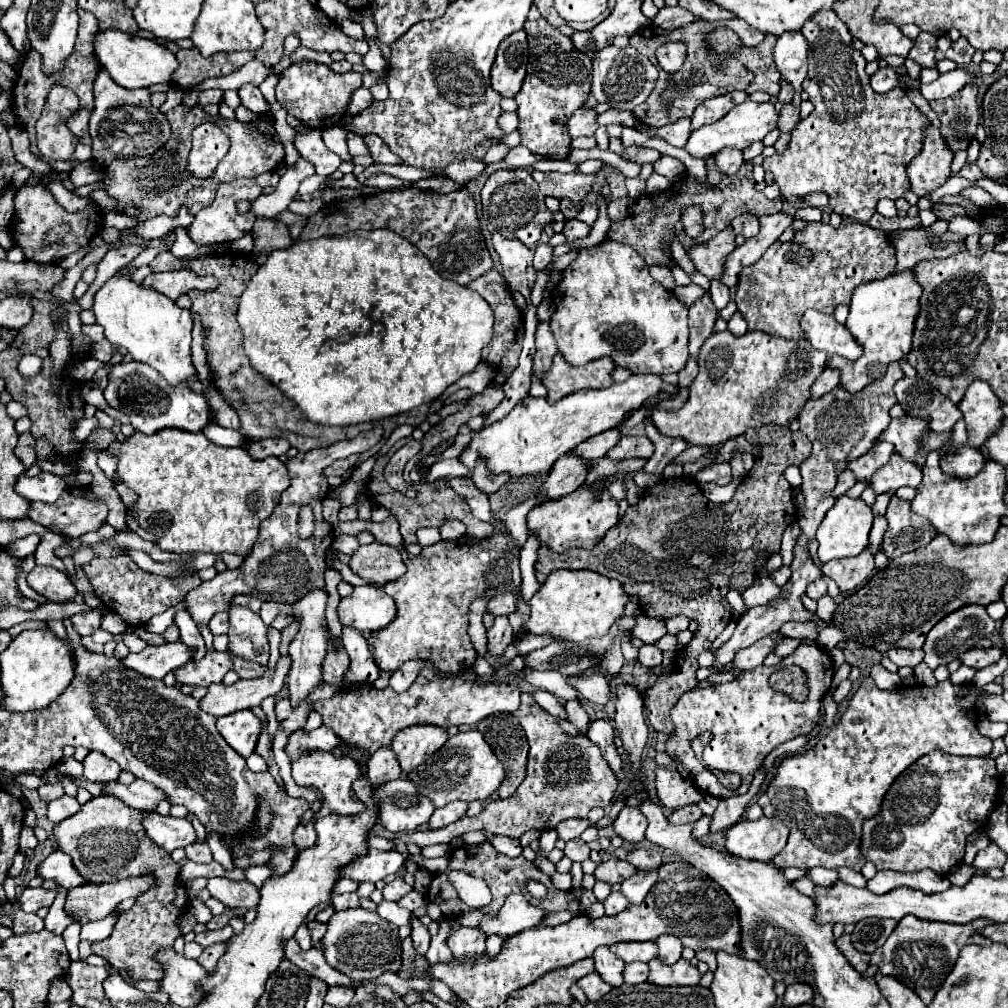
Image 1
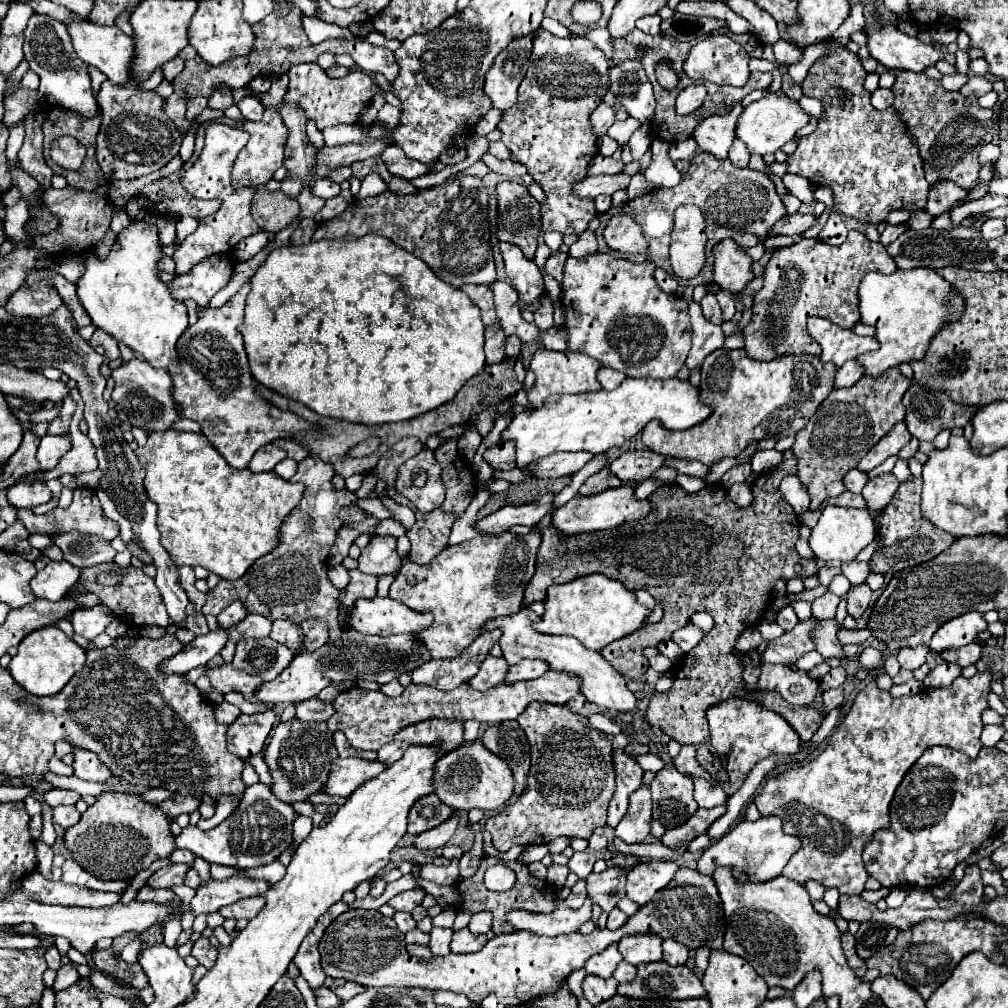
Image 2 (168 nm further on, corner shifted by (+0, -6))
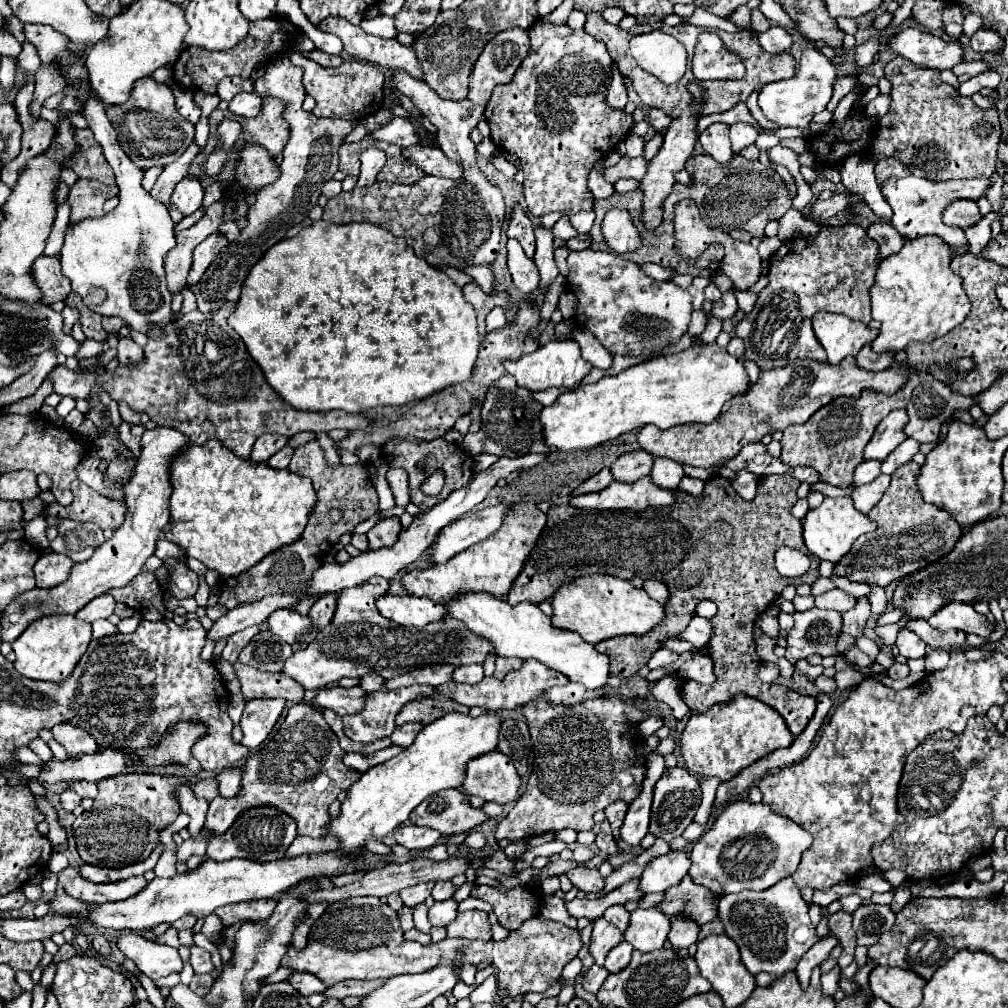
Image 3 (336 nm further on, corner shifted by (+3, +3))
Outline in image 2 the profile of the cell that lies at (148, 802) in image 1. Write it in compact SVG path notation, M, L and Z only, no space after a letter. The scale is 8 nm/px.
M172 795L160 803L156 803L158 809L162 809L170 819L176 819L180 813L192 813L196 811L200 801L190 795Z

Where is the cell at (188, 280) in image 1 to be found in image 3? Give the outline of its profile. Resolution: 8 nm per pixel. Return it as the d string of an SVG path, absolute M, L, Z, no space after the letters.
M213 232L207 240L203 240L195 248L195 260L193 260L193 266L189 270L189 278L187 278L189 286L193 286L193 284L199 282L199 278L209 268L209 264L215 260L215 256L219 254L219 250L225 248L227 244L229 244L229 240L221 232Z

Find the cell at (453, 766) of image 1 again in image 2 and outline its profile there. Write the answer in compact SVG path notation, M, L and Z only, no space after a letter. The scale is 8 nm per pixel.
M474 741L474 743L462 743L460 747L452 749L450 753L438 759L438 763L434 765L432 787L434 795L438 795L438 799L444 805L452 807L454 811L458 809L470 811L474 807L482 811L496 811L504 807L506 801L512 797L514 779L510 767L500 757L490 753L480 741Z

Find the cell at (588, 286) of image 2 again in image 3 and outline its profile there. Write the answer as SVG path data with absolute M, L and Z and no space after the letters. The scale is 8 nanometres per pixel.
M589 248L583 252L571 252L567 262L567 284L579 300L575 322L591 330L611 354L649 356L661 352L661 346L665 344L675 344L687 332L693 312L691 296L675 282L657 282L637 264L613 252L595 252Z

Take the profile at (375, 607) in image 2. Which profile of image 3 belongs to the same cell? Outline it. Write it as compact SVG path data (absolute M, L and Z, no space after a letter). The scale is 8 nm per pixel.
M381 596L377 600L379 612L395 624L423 628L429 622L441 622L447 616L443 604L417 596Z

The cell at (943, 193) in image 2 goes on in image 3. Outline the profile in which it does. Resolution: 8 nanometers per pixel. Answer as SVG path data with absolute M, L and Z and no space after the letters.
M957 200L955 204L951 204L951 208L947 208L947 212L943 212L943 222L961 230L975 226L981 218L983 216L979 214L979 206L973 200Z

